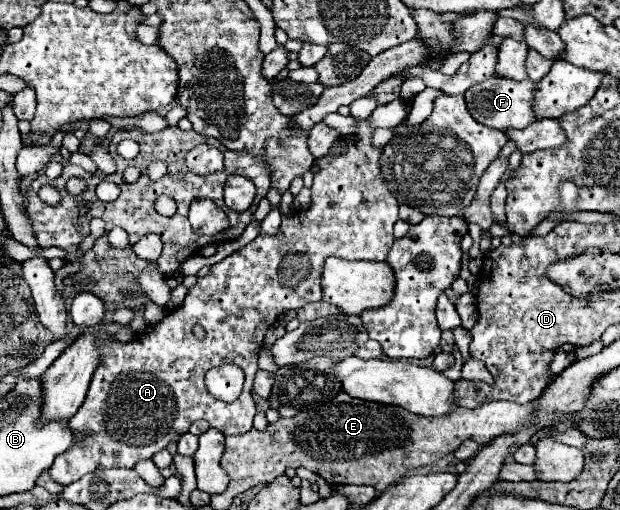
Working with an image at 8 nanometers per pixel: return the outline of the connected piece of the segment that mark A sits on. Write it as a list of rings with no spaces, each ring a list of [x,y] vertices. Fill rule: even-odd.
[[[368,118],[356,120],[354,132],[340,136],[332,144],[332,150],[338,150],[338,154],[316,158],[320,170],[314,174],[310,208],[282,216],[282,224],[276,234],[260,234],[238,252],[214,264],[210,274],[198,278],[196,286],[188,290],[188,296],[180,308],[172,310],[160,324],[148,328],[134,342],[106,342],[100,346],[102,366],[92,376],[84,404],[70,418],[72,430],[80,432],[80,436],[84,434],[84,438],[80,444],[76,444],[76,448],[70,448],[64,452],[64,456],[54,460],[48,472],[56,482],[66,486],[98,468],[134,468],[138,460],[150,460],[170,442],[178,442],[180,436],[188,432],[190,424],[200,418],[224,434],[244,434],[252,428],[252,418],[256,414],[252,388],[258,371],[258,352],[264,334],[274,324],[276,316],[284,310],[298,310],[304,304],[322,298],[318,278],[328,256],[340,256],[346,260],[386,260],[388,248],[392,246],[392,226],[398,220],[398,200],[388,182],[380,176],[382,148],[372,144],[372,134],[374,126],[368,122]],[[194,324],[204,326],[204,340],[198,340],[192,334]],[[224,362],[232,362],[248,372],[242,394],[234,402],[216,400],[204,386],[204,374]]]

